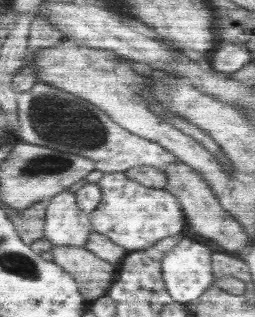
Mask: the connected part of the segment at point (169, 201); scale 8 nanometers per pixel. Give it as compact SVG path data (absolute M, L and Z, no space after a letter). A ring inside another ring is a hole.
M103 173L98 184L102 196L96 210L88 214L91 232L104 235L128 252L150 248L159 240L182 232L185 214L179 200L165 189L142 186L126 178L125 173Z

